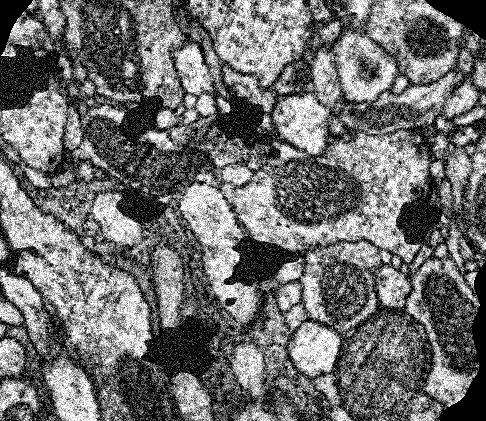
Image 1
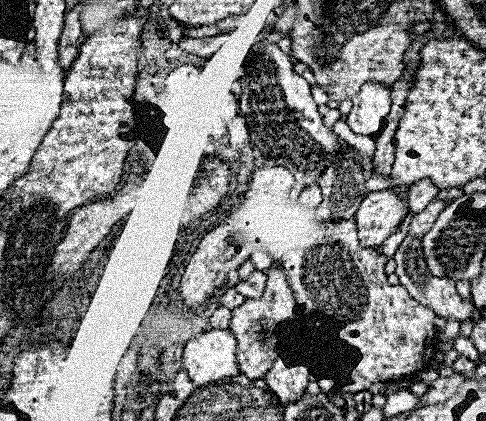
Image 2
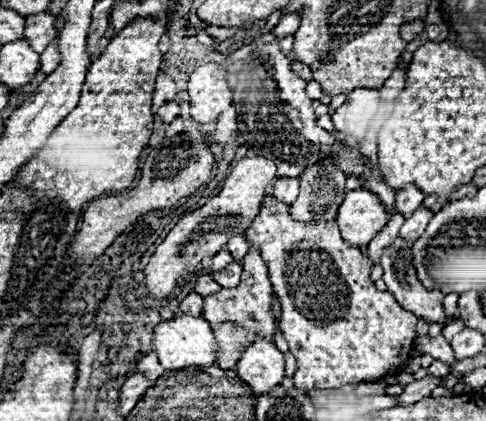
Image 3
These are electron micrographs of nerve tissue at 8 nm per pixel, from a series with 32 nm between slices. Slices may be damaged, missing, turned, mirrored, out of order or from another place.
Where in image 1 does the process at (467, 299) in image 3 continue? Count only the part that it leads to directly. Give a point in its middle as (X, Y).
(417, 21)

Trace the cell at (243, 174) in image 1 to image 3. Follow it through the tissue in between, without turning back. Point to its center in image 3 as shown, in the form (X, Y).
(286, 190)

